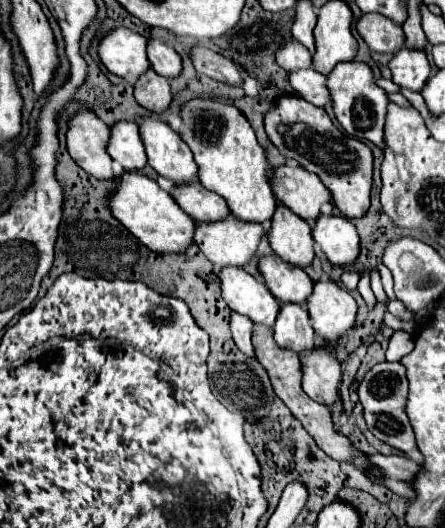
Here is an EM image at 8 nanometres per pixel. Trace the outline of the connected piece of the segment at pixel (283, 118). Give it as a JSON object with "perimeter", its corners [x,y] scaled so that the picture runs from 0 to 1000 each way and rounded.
{"perimeter":[[[638,180],[625,188],[620,203],[598,214],[593,225],[598,252],[620,282],[661,301],[688,324],[701,324],[742,358],[751,388],[782,415],[818,411],[831,396],[831,354],[836,354],[836,286],[809,263],[782,259],[751,241],[742,218],[728,203],[706,203],[665,180]]]}

